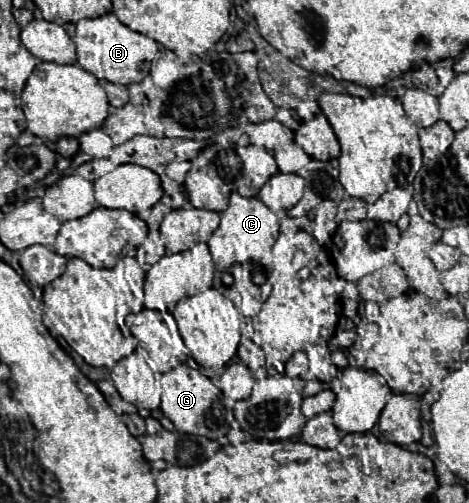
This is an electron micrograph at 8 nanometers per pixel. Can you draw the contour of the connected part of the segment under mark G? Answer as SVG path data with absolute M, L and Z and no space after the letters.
M179 365L159 377L159 385L163 389L161 395L161 411L175 425L179 433L191 433L207 439L223 439L231 427L231 419L227 409L221 403L221 391L197 369L187 365Z

